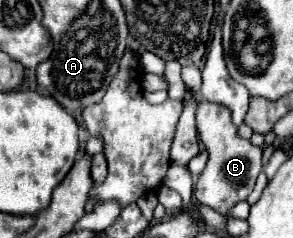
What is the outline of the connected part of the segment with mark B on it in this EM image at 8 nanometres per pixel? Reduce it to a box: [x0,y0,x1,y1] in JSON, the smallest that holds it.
[194,100,262,214]

